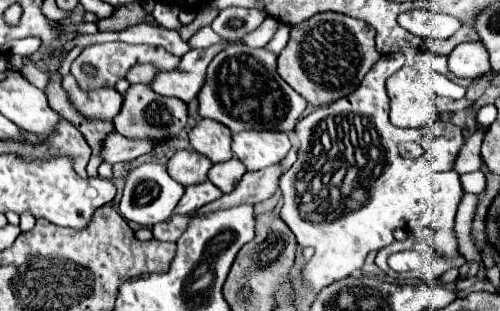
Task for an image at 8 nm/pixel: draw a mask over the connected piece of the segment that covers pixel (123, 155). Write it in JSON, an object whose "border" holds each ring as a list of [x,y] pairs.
{"border":[[[110,132],[102,140],[102,160],[108,164],[130,162],[142,154],[148,154],[156,144],[152,140],[128,140],[118,132]]]}

